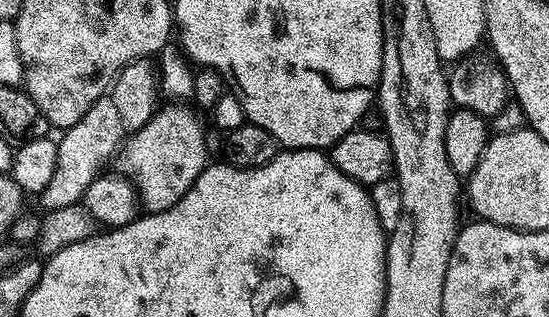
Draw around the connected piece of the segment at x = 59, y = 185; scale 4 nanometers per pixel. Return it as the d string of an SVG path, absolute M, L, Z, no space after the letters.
M102 95L76 124L72 125L57 141L56 169L49 180L48 188L42 190L40 201L45 211L77 205L87 188L97 179L106 165L123 149L128 136L122 117L114 107L109 95Z

